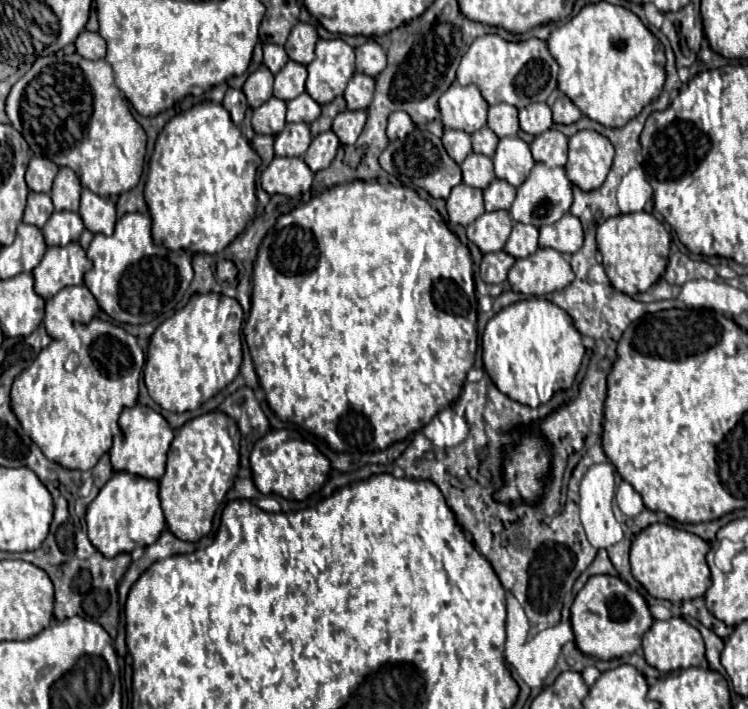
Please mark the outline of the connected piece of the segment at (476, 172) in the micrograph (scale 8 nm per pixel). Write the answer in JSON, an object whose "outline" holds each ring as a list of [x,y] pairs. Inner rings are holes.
{"outline":[[[471,152],[465,158],[465,162],[461,164],[461,172],[463,172],[463,182],[471,188],[485,190],[487,184],[491,184],[495,180],[491,158],[477,154],[477,152]]]}

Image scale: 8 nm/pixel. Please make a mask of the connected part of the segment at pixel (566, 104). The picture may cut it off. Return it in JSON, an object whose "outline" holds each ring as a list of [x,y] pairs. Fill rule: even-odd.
{"outline":[[[559,94],[551,112],[553,112],[553,122],[555,124],[573,124],[583,116],[581,110],[565,94]]]}

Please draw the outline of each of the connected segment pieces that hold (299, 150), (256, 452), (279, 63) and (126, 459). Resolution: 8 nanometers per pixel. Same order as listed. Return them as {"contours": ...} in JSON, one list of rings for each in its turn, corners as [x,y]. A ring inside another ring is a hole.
{"contours":[[[[287,124],[281,134],[275,136],[275,156],[303,156],[311,144],[311,132],[307,124]]],[[[271,430],[259,438],[249,456],[253,482],[261,494],[277,494],[287,500],[305,500],[325,484],[331,464],[329,460],[305,440],[287,436],[287,430]]],[[[263,44],[263,64],[273,72],[277,74],[285,64],[287,64],[287,54],[283,50],[283,46],[277,46],[277,44]]],[[[135,404],[121,412],[119,428],[121,428],[121,436],[113,438],[113,446],[109,450],[113,470],[127,472],[127,474],[141,476],[141,478],[159,480],[165,472],[165,458],[167,458],[167,450],[173,440],[173,430],[169,428],[167,420],[155,410]]]]}

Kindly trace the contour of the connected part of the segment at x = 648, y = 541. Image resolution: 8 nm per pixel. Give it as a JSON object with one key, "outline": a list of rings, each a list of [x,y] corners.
{"outline":[[[651,524],[639,532],[631,544],[631,574],[653,598],[671,602],[699,598],[711,586],[709,566],[705,562],[707,552],[709,544],[699,536],[667,524]]]}

